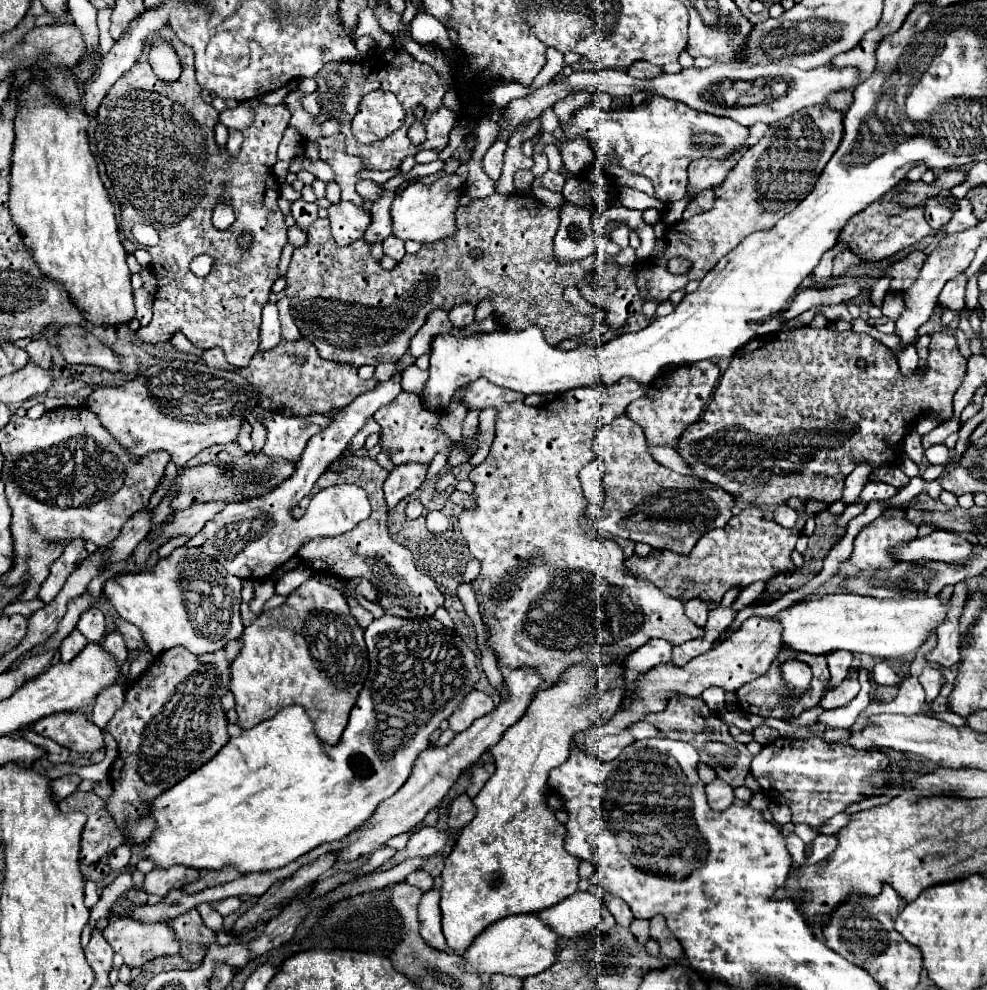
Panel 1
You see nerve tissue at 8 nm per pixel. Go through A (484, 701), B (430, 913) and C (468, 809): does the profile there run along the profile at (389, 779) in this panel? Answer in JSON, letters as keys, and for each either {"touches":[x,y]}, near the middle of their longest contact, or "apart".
{"A":{"touches":[460,703]},"B":"apart","C":"apart"}

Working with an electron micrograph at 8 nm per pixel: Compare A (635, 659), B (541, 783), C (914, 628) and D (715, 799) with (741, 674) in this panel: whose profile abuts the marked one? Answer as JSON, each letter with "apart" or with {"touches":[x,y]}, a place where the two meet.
{"A":{"touches":[655,666]},"B":{"touches":[612,715]},"C":{"touches":[780,629]},"D":"apart"}

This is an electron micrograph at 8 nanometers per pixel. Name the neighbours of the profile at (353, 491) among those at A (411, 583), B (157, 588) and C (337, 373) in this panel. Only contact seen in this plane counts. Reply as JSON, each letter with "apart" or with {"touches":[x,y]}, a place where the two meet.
{"A":{"touches":[319,491]},"B":{"touches":[219,563]},"C":{"touches":[357,396]}}

